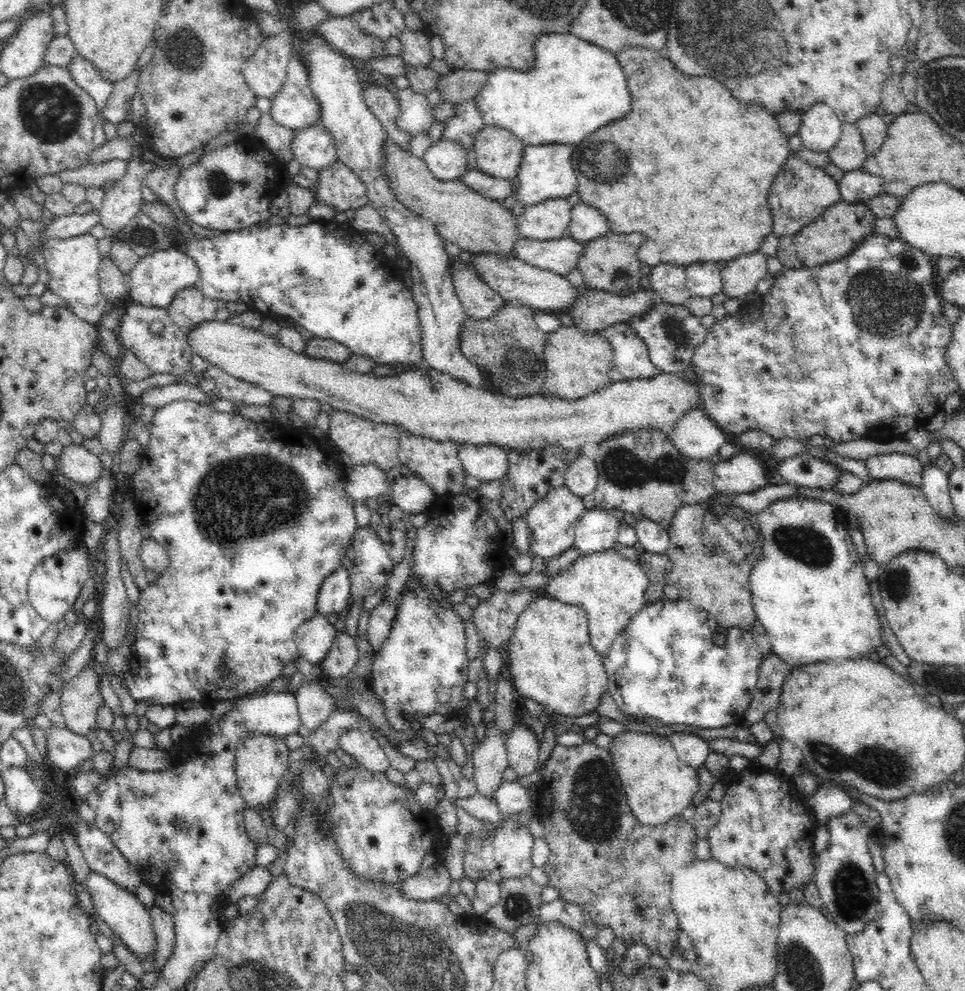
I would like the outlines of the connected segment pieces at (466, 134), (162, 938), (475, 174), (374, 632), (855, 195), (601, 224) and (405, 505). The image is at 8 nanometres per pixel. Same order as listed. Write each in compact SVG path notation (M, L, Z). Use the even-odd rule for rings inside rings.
M473 99L455 105L454 115L445 124L446 128L441 138L450 142L459 142L466 148L473 144L474 136L485 126Z
M154 905L149 913L153 918L154 939L156 939L153 968L159 974L174 951L176 943L175 920L173 915L159 906Z
M477 168L468 169L458 180L486 198L500 202L512 195L511 179L494 178Z
M399 601L394 603L381 603L370 611L367 628L367 639L374 651L382 648L386 639L389 637L391 628L398 621Z
M856 169L845 171L837 181L842 201L866 203L867 200L883 194L885 180L868 172Z
M586 203L572 207L567 234L576 242L589 243L609 231L609 222L598 208Z
M417 476L398 477L392 483L390 494L394 498L394 505L410 515L425 513L436 496L431 487Z

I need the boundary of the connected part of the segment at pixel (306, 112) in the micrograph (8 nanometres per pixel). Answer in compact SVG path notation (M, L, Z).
M292 55L288 62L286 70L286 80L282 85L282 90L278 94L272 95L270 98L272 106L270 108L270 116L272 120L280 126L284 126L293 131L308 128L308 126L322 127L320 121L320 105L319 102L312 96L309 85L309 74L305 69L302 59L298 55Z

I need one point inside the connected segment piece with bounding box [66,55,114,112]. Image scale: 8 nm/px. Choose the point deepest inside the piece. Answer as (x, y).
(83, 72)

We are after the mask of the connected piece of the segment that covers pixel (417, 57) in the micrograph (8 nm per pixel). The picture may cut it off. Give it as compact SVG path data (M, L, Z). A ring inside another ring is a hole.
M404 29L398 36L402 43L402 50L399 56L404 63L417 67L430 67L434 59L430 51L431 36L421 31L410 31Z

